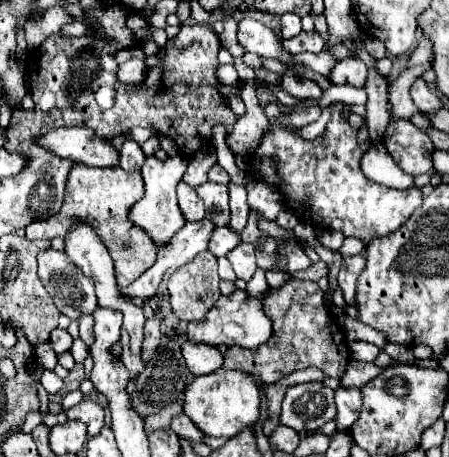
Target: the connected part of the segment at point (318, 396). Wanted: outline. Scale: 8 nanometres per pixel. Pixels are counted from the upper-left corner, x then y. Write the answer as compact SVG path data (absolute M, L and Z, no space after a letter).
M321 382L289 386L281 404L279 422L297 432L323 428L337 414L333 396L335 392Z

